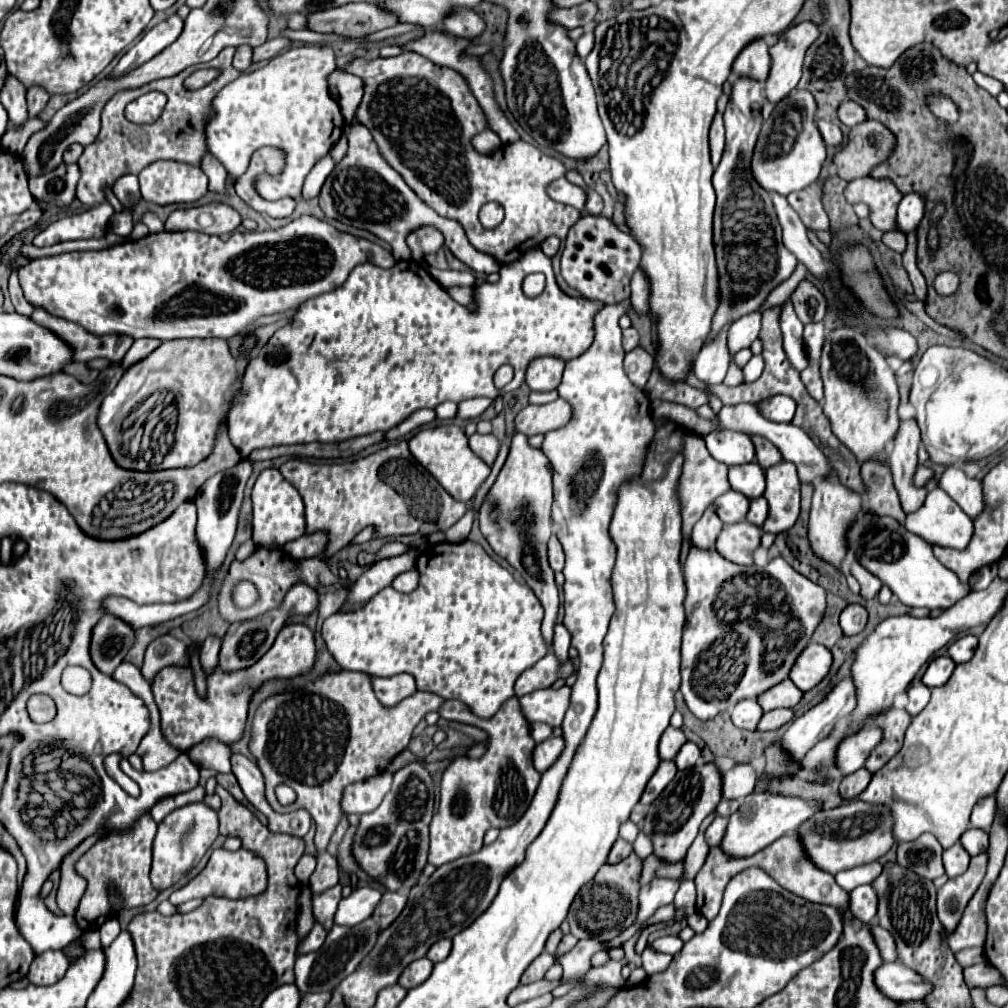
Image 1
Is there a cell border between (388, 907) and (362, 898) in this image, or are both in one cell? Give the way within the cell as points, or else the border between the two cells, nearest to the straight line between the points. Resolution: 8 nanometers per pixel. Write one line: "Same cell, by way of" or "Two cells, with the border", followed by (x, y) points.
Two cells, with the border (335, 924), (353, 927), (369, 919), (374, 914), (382, 898), (383, 891)

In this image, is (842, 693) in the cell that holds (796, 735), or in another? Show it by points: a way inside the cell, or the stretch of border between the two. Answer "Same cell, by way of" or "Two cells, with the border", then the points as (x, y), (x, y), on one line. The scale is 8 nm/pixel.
Same cell, by way of (829, 718)

